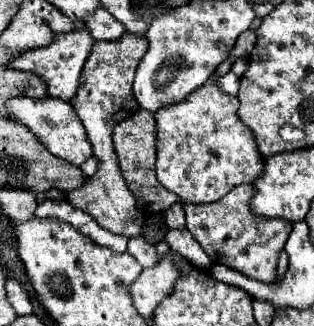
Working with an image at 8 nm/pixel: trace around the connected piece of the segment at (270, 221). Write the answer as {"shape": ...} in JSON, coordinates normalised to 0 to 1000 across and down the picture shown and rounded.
{"shape":[[[764,564],[713,607],[675,626],[586,626],[592,699],[618,736],[650,761],[682,810],[764,828],[790,853],[828,865],[873,865],[892,773],[904,767],[911,724],[930,706],[930,681],[904,669],[828,669],[803,650],[796,613],[809,601],[803,564]]]}

